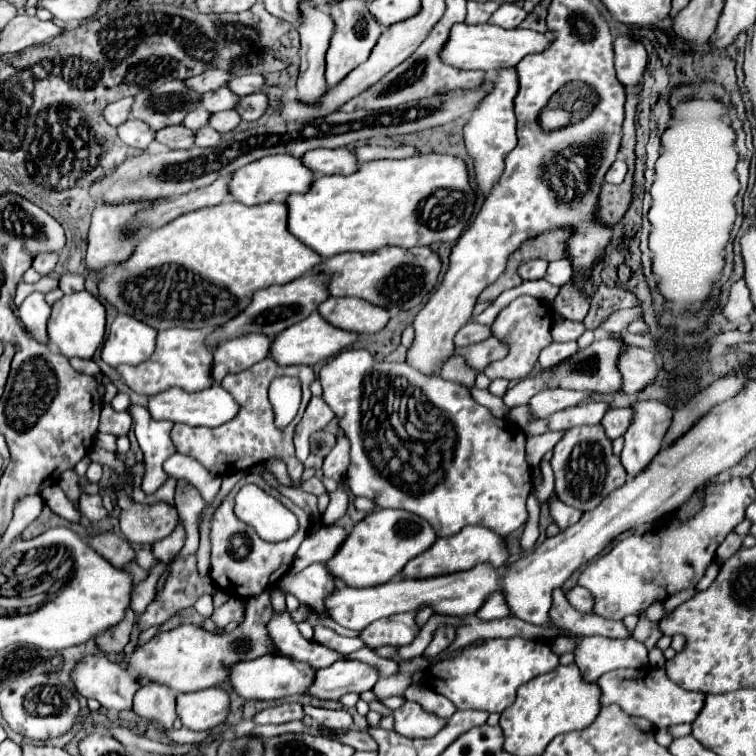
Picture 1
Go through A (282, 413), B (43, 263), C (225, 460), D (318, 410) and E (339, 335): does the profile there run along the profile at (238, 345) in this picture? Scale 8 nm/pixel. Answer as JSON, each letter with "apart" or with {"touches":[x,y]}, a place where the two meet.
{"A":"apart","B":"apart","C":{"touches":[243,370]},"D":"apart","E":{"touches":[270,346]}}

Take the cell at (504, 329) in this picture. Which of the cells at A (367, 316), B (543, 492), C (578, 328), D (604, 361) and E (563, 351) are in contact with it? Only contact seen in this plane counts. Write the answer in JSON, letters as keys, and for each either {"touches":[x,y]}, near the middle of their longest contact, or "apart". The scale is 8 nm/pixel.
{"A":"apart","B":"apart","C":{"touches":[551,333]},"D":{"touches":[522,378]},"E":{"touches":[541,351]}}

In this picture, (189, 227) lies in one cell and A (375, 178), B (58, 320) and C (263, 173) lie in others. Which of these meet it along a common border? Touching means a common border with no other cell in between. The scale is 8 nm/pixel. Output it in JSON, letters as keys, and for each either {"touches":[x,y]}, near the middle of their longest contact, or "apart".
{"A":{"touches":[296,236]},"B":{"touches":[102,300]},"C":{"touches":[256,204]}}

